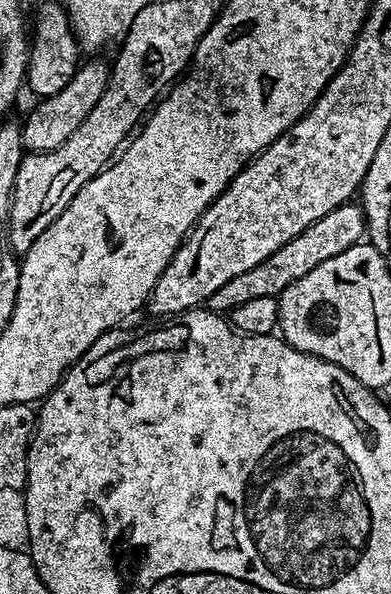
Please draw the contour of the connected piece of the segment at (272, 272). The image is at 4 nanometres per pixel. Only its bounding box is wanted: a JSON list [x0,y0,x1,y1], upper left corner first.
[206,202,367,314]

